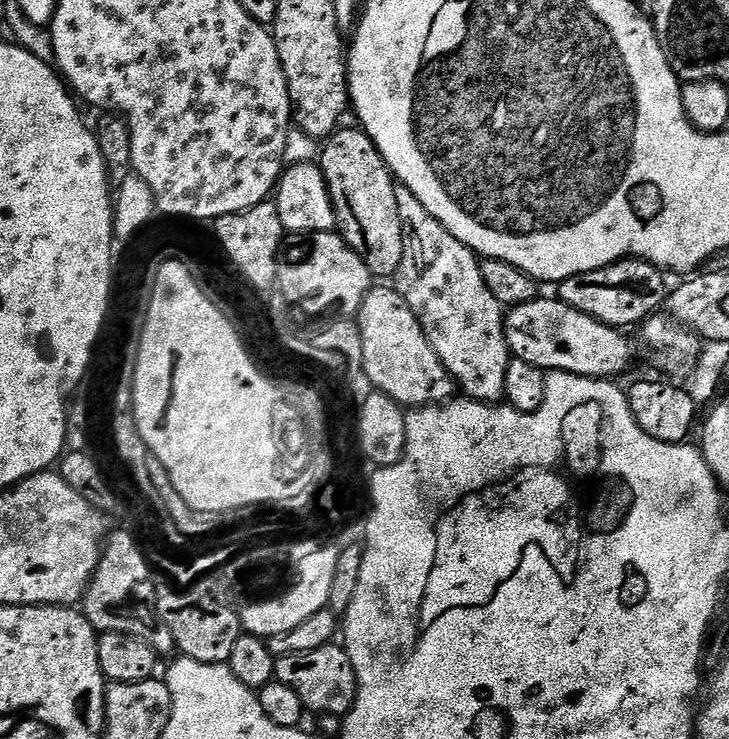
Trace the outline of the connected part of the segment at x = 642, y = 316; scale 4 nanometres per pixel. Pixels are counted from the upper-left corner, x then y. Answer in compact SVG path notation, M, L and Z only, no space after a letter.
M629 258L619 260L610 266L602 266L598 270L590 270L586 274L574 274L574 278L559 281L558 298L564 304L569 304L574 310L602 322L606 326L617 330L628 330L631 324L643 325L649 316L659 313L665 307L666 297L670 291L670 284L664 281L665 273L650 262Z

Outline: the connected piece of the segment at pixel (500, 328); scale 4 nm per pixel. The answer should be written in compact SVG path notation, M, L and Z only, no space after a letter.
M400 186L396 189L400 221L404 231L404 249L402 262L394 277L396 293L410 306L414 318L420 320L422 330L434 346L434 354L446 366L446 370L456 381L459 391L469 400L481 400L484 404L499 405L504 400L506 390L506 366L510 359L506 334L504 333L504 318L506 309L503 304L490 294L490 286L482 279L480 260L475 252L470 251L454 234L450 234L436 221L410 194L410 190Z

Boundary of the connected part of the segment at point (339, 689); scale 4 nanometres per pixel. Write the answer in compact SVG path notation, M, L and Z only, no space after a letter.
M333 642L318 650L276 657L276 679L302 698L305 709L319 716L347 716L356 701L356 671L348 657L348 649Z

